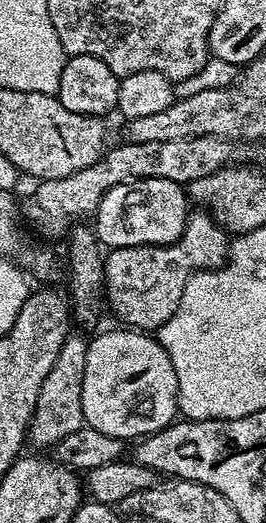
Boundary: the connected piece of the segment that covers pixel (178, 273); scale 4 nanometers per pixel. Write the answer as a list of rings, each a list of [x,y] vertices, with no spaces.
[[[197,209],[185,220],[185,228],[174,243],[162,247],[139,245],[138,247],[115,247],[104,256],[105,263],[105,290],[104,298],[107,307],[113,310],[118,324],[129,329],[136,329],[146,333],[156,332],[179,309],[179,301],[183,297],[183,289],[187,289],[189,276],[196,271],[211,271],[225,266],[229,257],[230,236],[224,227],[204,210]]]

